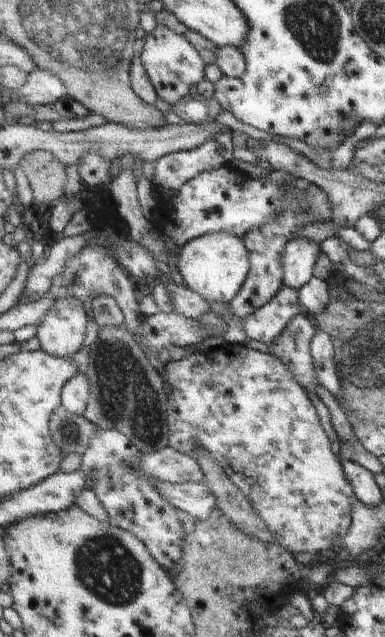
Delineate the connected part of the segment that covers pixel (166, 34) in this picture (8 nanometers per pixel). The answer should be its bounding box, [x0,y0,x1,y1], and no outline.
[139,25,206,106]

